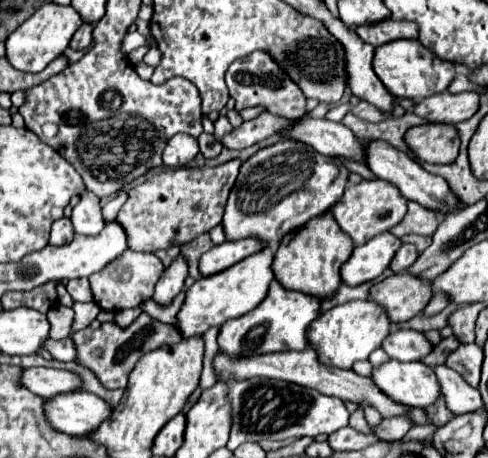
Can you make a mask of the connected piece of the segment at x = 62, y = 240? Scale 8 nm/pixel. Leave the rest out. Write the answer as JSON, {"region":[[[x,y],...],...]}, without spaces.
{"region":[[[62,217],[52,224],[52,234],[50,234],[50,244],[62,246],[68,244],[74,236],[74,229],[70,218]]]}

